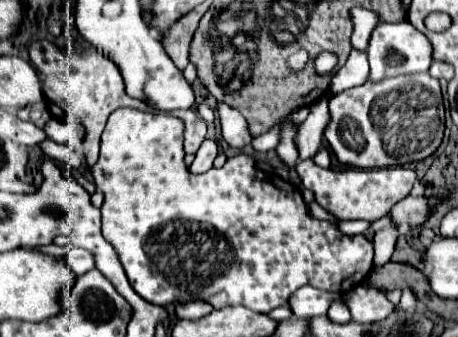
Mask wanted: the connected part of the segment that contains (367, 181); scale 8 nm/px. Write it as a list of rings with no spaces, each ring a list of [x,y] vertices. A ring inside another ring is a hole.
[[[311,158],[305,162],[297,162],[297,174],[303,182],[303,188],[311,190],[315,196],[315,202],[323,206],[329,214],[333,214],[339,220],[367,220],[375,222],[383,218],[395,202],[405,198],[413,184],[417,174],[407,168],[385,168],[385,170],[329,170],[319,168]]]

